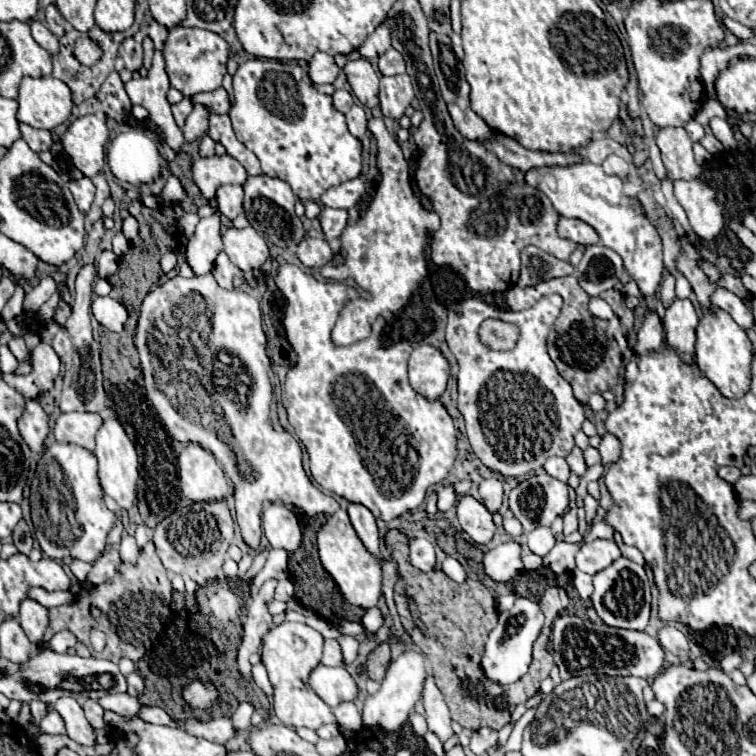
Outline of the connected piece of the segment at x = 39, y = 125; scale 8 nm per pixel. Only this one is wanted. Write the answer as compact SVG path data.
M24 77L18 97L18 121L36 129L54 129L72 117L72 91L54 77Z

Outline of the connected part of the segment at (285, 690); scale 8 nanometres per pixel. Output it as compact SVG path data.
M284 621L264 637L264 665L274 685L274 715L288 727L306 727L316 731L324 723L336 723L332 709L308 687L308 677L322 659L322 635L306 623Z

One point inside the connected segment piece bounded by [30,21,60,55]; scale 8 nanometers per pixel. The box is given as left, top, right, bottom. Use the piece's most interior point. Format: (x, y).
(43, 37)

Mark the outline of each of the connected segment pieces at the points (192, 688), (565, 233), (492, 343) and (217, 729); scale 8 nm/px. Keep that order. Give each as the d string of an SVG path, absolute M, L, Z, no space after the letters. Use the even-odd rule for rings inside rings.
M194 679L186 689L184 689L184 701L190 707L196 709L208 709L216 699L218 699L218 691L212 685L204 685L202 681Z
M560 217L558 219L558 235L564 239L570 239L578 245L596 245L600 241L598 233L584 221L580 219L568 219L568 217Z
M482 327L480 337L488 347L506 351L516 345L518 329L514 329L514 327Z
M218 717L218 719L208 719L208 721L198 721L198 719L174 719L180 729L186 729L188 733L196 737L204 737L212 743L226 743L228 739L234 737L232 721L228 717Z

